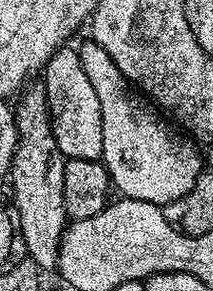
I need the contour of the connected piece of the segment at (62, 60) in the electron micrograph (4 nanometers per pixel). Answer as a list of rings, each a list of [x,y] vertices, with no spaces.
[[[64,45],[55,51],[41,72],[41,82],[47,91],[53,137],[63,156],[67,159],[102,160],[101,101],[97,101],[97,89],[93,89],[85,68],[81,66],[78,50]]]

